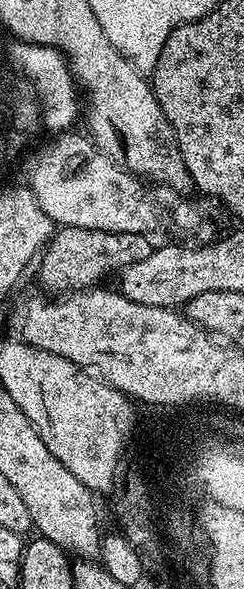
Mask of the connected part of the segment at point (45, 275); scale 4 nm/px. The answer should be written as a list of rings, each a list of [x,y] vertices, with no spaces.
[[[61,227],[50,239],[37,263],[38,278],[43,286],[41,289],[51,295],[61,296],[97,287],[101,278],[106,278],[109,274],[117,275],[124,268],[144,260],[144,256],[148,256],[152,249],[152,243],[148,239],[146,234],[132,232],[117,234],[96,228]]]

